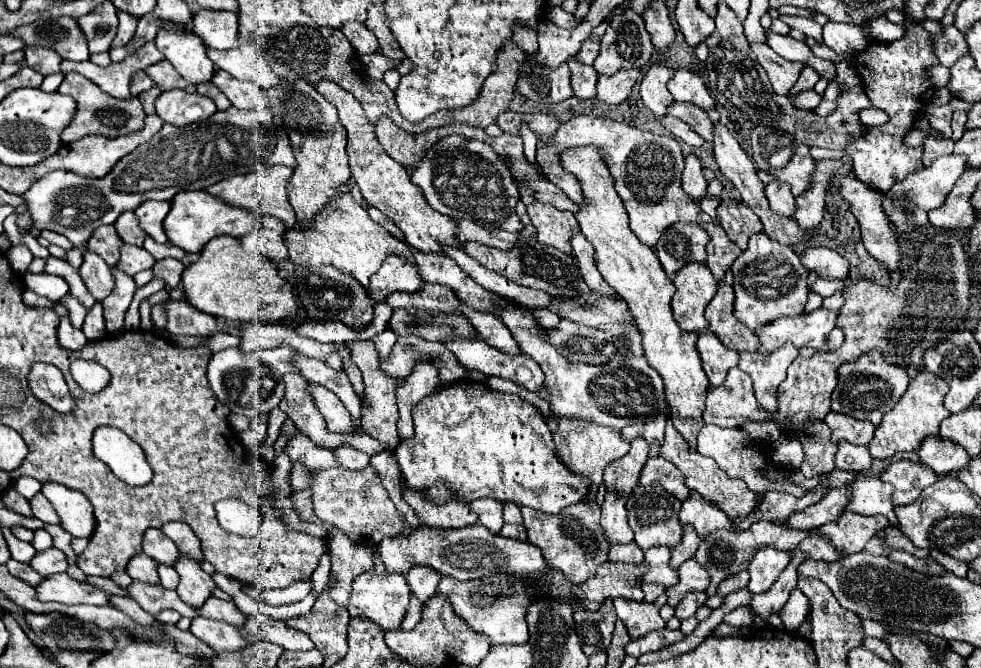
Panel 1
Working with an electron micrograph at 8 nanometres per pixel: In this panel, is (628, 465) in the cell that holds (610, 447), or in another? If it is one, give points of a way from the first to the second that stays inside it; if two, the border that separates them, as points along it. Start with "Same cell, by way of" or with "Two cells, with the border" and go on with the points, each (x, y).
Two cells, with the border (604, 482), (605, 468), (611, 462), (619, 460), (619, 458), (627, 454), (630, 450), (630, 443)

